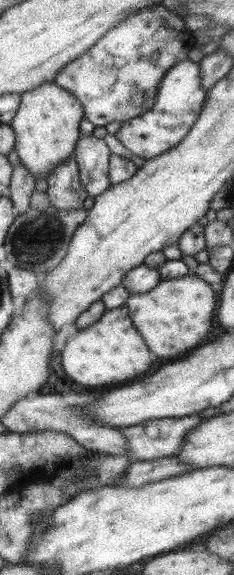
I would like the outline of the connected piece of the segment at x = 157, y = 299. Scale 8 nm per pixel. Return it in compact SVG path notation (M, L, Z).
M195 274L161 280L156 288L146 293L129 295L125 306L150 352L160 358L176 358L180 354L186 356L192 348L211 339L212 322L216 320L216 292Z

